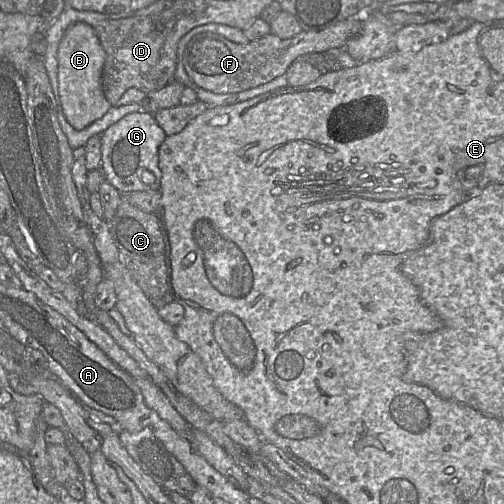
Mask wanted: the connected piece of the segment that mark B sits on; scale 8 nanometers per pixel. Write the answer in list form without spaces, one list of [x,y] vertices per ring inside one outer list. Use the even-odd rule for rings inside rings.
[[[85,22],[72,24],[65,32],[57,53],[58,82],[62,111],[68,123],[78,131],[101,119],[112,105],[102,87],[106,53],[94,28]]]

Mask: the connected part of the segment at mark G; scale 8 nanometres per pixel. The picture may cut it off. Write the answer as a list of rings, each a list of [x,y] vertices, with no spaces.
[[[133,112],[111,125],[101,137],[101,166],[104,179],[122,195],[160,191],[162,172],[158,165],[159,147],[167,135],[148,112]]]

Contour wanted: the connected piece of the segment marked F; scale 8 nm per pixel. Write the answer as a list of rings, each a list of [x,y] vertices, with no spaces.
[[[355,16],[323,30],[302,30],[288,39],[269,33],[260,39],[240,44],[214,32],[207,32],[207,27],[202,25],[193,28],[181,38],[177,61],[183,61],[187,74],[198,87],[217,94],[239,93],[285,74],[291,64],[302,55],[344,48],[346,42],[361,31],[362,26],[361,16]]]

